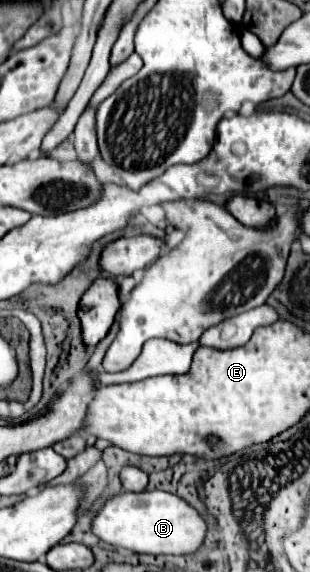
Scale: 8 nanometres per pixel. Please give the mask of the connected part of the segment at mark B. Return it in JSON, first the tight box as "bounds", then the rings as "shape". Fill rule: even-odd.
{"bounds":[92,491,206,555],"shape":[[[142,491],[142,493],[118,493],[110,497],[102,509],[94,515],[92,533],[122,549],[130,549],[134,553],[152,553],[152,555],[186,555],[194,553],[206,533],[206,523],[184,499],[166,493],[166,491]]]}

